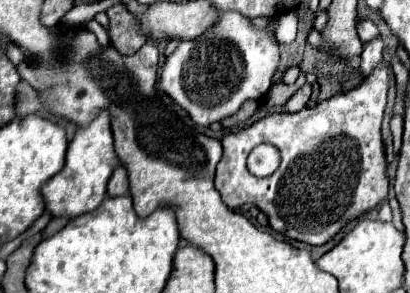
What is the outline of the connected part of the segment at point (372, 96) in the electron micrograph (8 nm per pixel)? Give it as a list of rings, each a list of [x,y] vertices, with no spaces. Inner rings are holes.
[[[381,61],[373,69],[373,73],[367,79],[363,79],[361,85],[357,85],[347,93],[333,95],[331,99],[321,101],[315,107],[303,107],[297,113],[271,113],[237,133],[225,135],[221,139],[223,159],[217,165],[217,177],[215,177],[215,187],[223,203],[227,203],[231,209],[251,203],[269,217],[269,225],[275,231],[283,233],[289,239],[303,241],[309,245],[327,243],[349,221],[357,219],[365,211],[383,203],[387,197],[389,181],[387,181],[385,149],[381,141],[381,119],[387,103],[389,81],[391,81],[389,65]],[[261,143],[271,143],[281,153],[281,167],[271,177],[265,179],[251,175],[245,165],[249,151]]]

